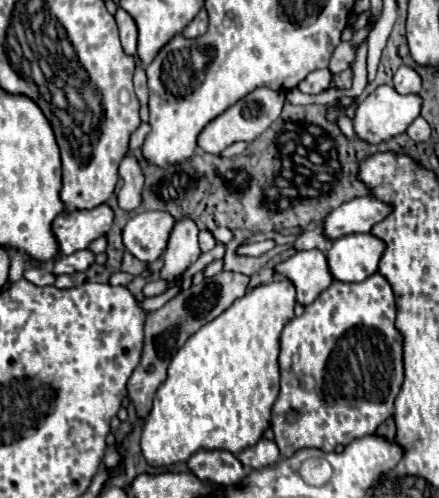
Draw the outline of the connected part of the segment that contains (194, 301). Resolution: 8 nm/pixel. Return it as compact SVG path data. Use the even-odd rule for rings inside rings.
M219 272L213 278L203 278L199 286L191 286L187 290L181 290L175 298L171 298L163 308L147 316L145 322L145 346L143 346L143 356L139 366L135 368L133 376L127 382L129 398L133 400L137 408L139 420L145 420L149 416L149 408L153 402L153 396L159 388L159 384L167 376L167 366L171 356L185 344L185 340L209 324L209 320L215 320L221 312L225 312L237 298L245 296L249 286L249 276L239 274L239 272Z

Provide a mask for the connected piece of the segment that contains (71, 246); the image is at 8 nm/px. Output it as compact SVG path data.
M99 204L91 210L61 212L53 222L53 232L61 254L73 254L87 248L95 238L107 234L113 224L113 210L109 204Z

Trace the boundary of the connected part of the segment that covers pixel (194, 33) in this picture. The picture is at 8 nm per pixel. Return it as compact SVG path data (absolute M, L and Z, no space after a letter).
M201 10L201 12L197 14L197 18L195 18L187 28L185 28L183 36L185 36L185 38L197 38L197 36L205 34L207 24L209 24L209 20L207 20L207 12L205 12L205 10Z

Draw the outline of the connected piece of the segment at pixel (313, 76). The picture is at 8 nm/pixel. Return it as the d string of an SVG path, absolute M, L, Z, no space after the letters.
M321 68L321 70L313 70L309 72L309 76L305 76L305 80L301 80L299 90L305 94L319 94L321 90L325 90L331 82L331 72L329 68Z

